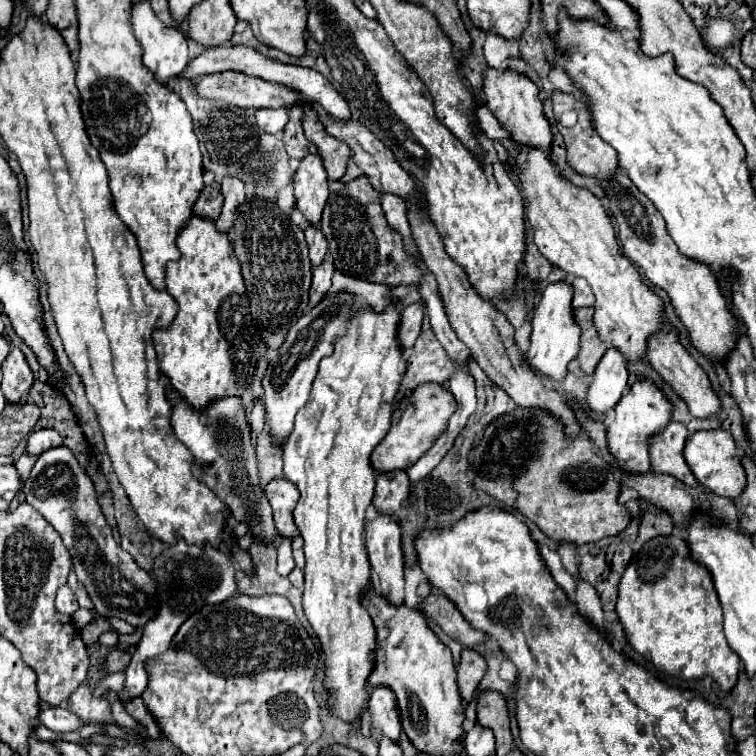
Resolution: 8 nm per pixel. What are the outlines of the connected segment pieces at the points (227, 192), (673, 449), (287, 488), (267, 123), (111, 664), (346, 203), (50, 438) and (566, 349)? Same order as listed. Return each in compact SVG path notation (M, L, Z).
M225 176L221 182L221 194L225 196L225 204L217 220L217 228L221 232L227 232L231 228L231 220L235 218L235 208L245 200L243 182L237 176Z
M669 422L665 430L649 436L649 456L653 472L669 474L687 486L697 486L697 480L683 458L687 436L689 432L681 422Z
M275 478L265 486L265 494L271 502L273 508L273 518L275 518L275 526L279 530L281 536L297 536L297 528L295 528L295 520L293 520L293 508L299 500L299 490L295 488L295 484L291 484L285 478Z
M261 108L261 110L255 110L255 120L257 120L257 126L263 128L263 132L275 134L275 132L283 130L283 126L287 122L287 112L285 112L285 108L277 108L277 110Z
M131 645L127 652L113 652L113 654L109 654L109 658L107 658L107 668L109 668L109 672L125 670L125 666L127 666L127 662L130 662L134 650L135 646Z
M365 176L351 180L343 184L341 190L329 194L319 228L329 242L335 268L345 276L387 286L417 286L421 272L415 266L415 260L405 254L401 236L389 228L381 208L381 196L371 188Z
M39 430L39 432L33 432L27 440L27 454L31 456L39 456L43 454L45 450L49 448L55 448L55 446L61 446L63 440L57 432L51 432L51 430Z
M567 282L547 284L541 300L535 306L535 314L531 320L531 346L527 352L527 364L541 376L549 376L553 382L563 382L567 376L567 364L579 352L579 326L573 320L571 308L571 286Z

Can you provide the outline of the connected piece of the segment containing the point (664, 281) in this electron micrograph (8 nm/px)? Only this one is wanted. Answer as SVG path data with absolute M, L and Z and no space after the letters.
M617 170L611 178L603 182L603 186L605 196L611 204L611 214L619 226L623 254L645 272L649 282L667 292L677 316L689 330L693 346L707 358L723 360L727 352L731 352L731 348L735 346L737 318L733 310L727 308L727 300L721 294L711 268L705 262L687 258L679 252L677 244L667 234L665 220L659 210L645 194L639 192L639 188L635 188L631 178L623 170Z

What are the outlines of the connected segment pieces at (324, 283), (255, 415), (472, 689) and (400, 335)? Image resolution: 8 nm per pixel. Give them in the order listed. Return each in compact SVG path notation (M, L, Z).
M327 258L323 260L323 264L319 264L315 270L313 270L313 284L311 284L311 290L309 290L309 304L317 304L329 290L331 286L331 276L333 276L333 262Z
M257 398L251 408L251 428L253 432L261 432L263 426L265 426L265 404L261 398Z
M463 650L461 652L461 662L457 668L457 682L459 682L459 692L461 698L471 702L477 694L477 686L481 682L481 678L487 672L487 662L485 658L475 652L475 650Z
M411 304L407 308L403 308L401 312L401 320L399 320L399 330L397 330L397 340L399 340L399 348L403 352L409 352L419 336L421 330L421 322L423 322L423 304Z

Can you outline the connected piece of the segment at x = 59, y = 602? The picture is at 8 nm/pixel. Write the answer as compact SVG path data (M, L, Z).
M61 586L59 592L57 592L57 598L55 598L55 606L61 614L67 614L67 616L73 616L73 612L79 610L79 604L77 604L77 598L75 594L69 590L69 586Z

